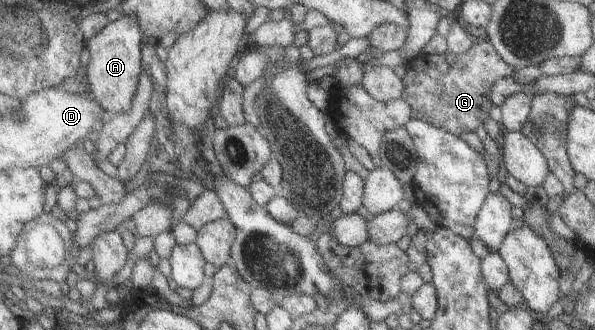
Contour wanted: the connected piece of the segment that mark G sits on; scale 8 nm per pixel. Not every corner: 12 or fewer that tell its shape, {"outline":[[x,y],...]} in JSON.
{"outline":[[487,38],[458,56],[411,59],[401,98],[412,118],[458,137],[493,106],[514,68]]}

